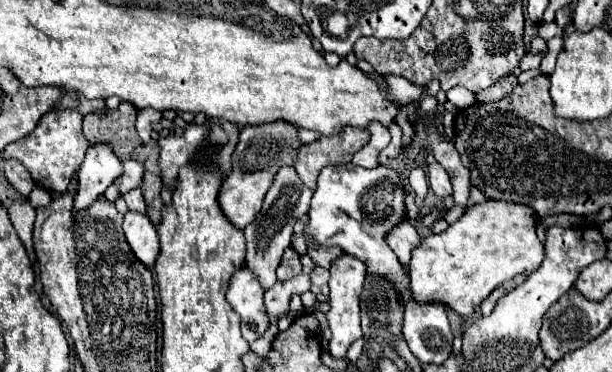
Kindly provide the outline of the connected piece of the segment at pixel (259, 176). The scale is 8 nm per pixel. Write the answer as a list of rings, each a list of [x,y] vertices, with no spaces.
[[[271,121],[265,125],[247,125],[239,133],[237,147],[231,157],[231,173],[225,177],[223,187],[219,191],[219,203],[227,219],[243,229],[261,209],[265,193],[269,191],[275,173],[283,165],[295,165],[297,153],[301,149],[301,141],[297,137],[297,127],[289,121]]]

